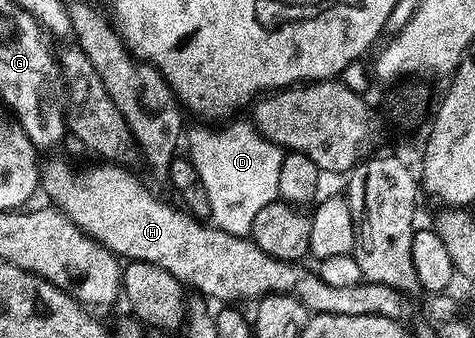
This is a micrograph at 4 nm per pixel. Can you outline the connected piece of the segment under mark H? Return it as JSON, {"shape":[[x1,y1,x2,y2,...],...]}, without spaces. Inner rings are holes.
{"shape":[[65,161,44,162,39,173,39,185,50,197,52,204,61,212,66,213,91,239,95,239,103,247,112,251,118,259,130,261,146,261,155,263,155,267,163,267,163,271,171,271,182,286,191,285,200,296,212,299,217,303,241,303,266,297,268,293,290,293,305,304,310,314,326,313,327,315,379,315,392,321,401,321,409,309,410,298,404,293,395,291,383,283,371,283,361,280,355,287,331,287,323,283,315,271,309,273,301,263,280,261,267,255,249,237,236,237,227,231,210,227,189,213,176,213,165,201,160,201,135,174,121,163,96,163,82,173,76,173]]}

